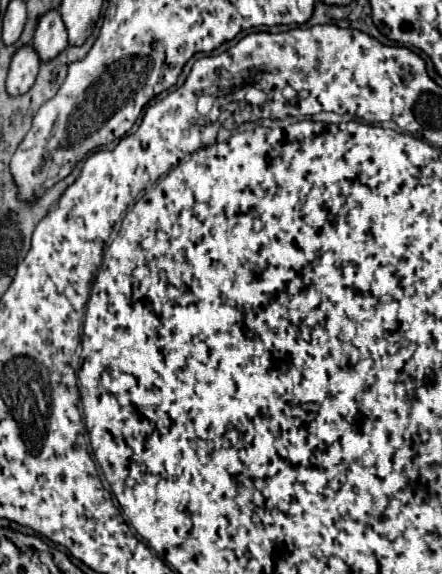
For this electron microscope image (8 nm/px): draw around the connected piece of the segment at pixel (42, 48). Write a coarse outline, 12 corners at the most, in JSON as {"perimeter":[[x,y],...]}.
{"perimeter":[[51,10],[39,20],[33,50],[51,62],[67,48],[65,24]]}

